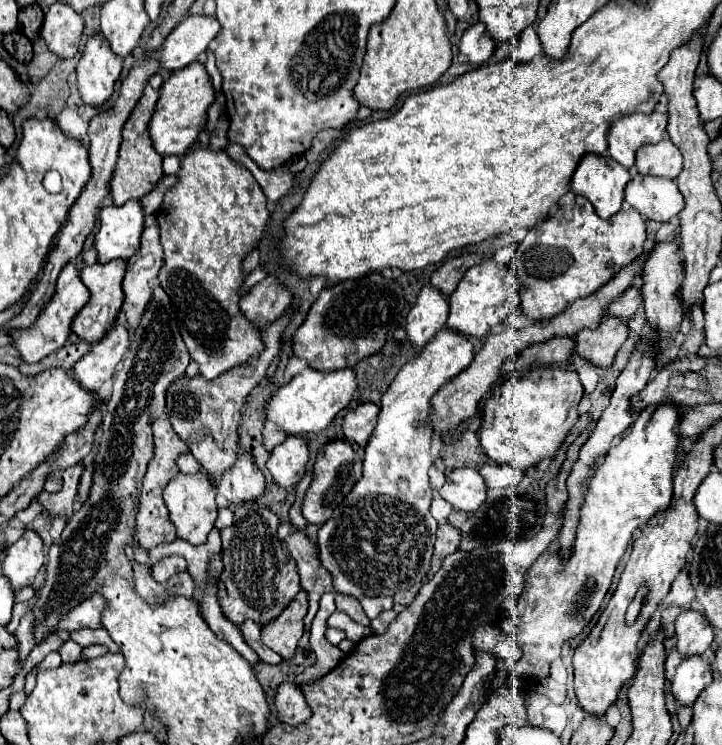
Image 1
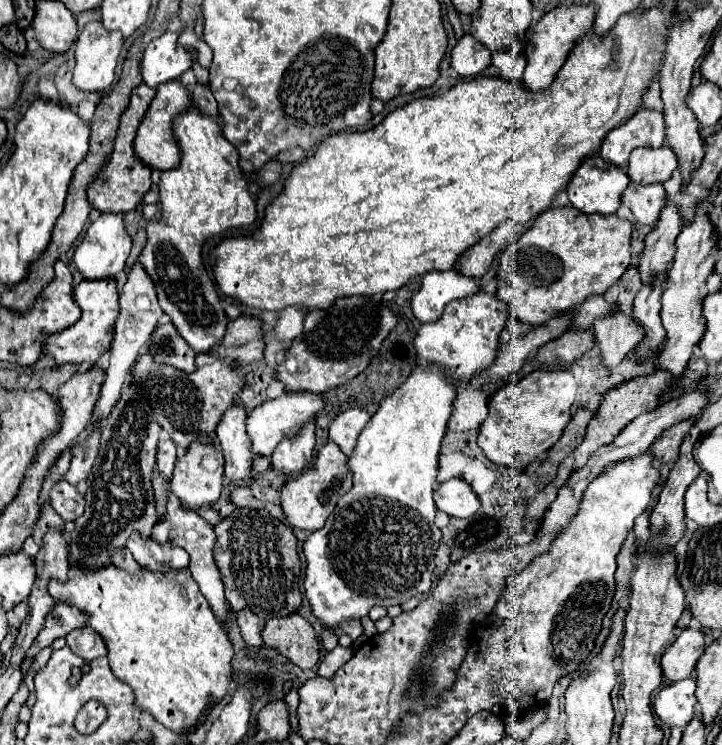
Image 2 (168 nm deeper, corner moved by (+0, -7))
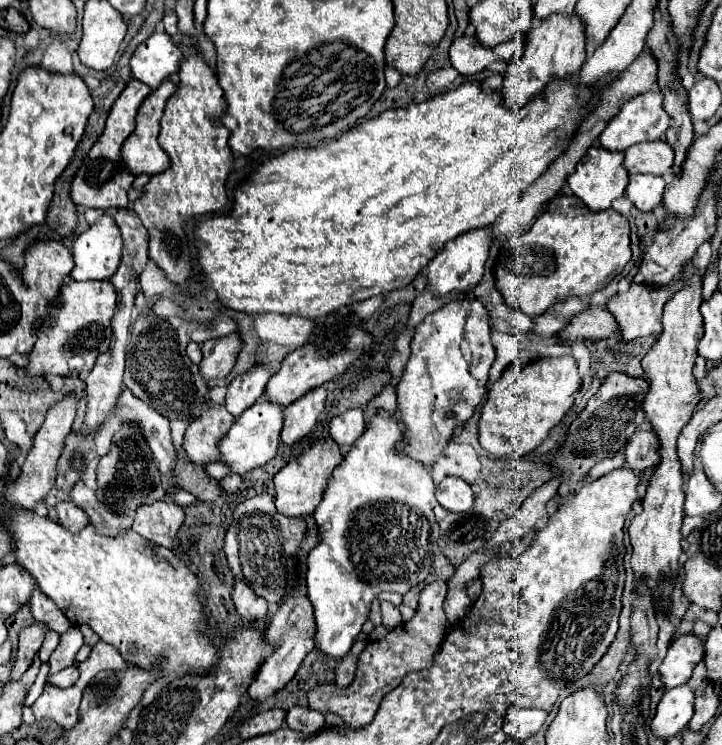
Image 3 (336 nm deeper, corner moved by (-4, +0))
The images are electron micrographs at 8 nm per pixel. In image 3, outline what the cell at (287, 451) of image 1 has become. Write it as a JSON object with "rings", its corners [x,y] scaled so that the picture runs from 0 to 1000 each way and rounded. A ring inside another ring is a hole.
{"rings":[[[443,517],[393,549],[393,576],[391,576],[393,597],[416,595],[435,576],[449,549],[449,538],[452,538],[452,519]]]}

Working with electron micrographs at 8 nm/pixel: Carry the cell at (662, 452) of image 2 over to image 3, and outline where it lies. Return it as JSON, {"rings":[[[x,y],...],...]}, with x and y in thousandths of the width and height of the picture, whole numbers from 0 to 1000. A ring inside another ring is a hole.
{"rings":[[[881,579],[870,600],[864,603],[864,613],[867,613],[864,627],[881,635],[898,627],[909,627],[909,621],[914,621],[914,611],[909,600],[911,600],[911,589],[906,579]]]}

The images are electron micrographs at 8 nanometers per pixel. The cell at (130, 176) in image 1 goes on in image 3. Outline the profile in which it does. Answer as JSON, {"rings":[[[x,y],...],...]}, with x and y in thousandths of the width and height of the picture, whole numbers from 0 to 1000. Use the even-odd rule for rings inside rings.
{"rings":[[[180,106],[177,114],[172,117],[172,122],[166,125],[166,130],[158,136],[139,187],[127,195],[127,200],[122,203],[122,208],[116,211],[114,221],[108,224],[108,230],[100,240],[97,262],[100,262],[100,270],[105,275],[111,275],[111,278],[141,278],[141,281],[147,281],[147,278],[177,278],[177,272],[180,272],[177,270],[177,254],[186,246],[186,235],[177,232],[177,227],[166,211],[166,197],[177,187],[177,181],[186,176],[188,149],[208,122],[211,119],[205,114],[199,114],[188,106]]]}

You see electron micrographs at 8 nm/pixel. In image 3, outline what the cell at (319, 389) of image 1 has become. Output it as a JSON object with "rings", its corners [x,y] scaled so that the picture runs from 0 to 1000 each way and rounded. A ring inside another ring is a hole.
{"rings":[[[357,538],[349,546],[343,546],[319,573],[319,579],[302,592],[305,605],[305,621],[316,624],[321,635],[338,638],[341,632],[349,632],[355,627],[368,624],[385,605],[388,597],[388,579],[393,565],[393,549],[382,546],[371,538]]]}

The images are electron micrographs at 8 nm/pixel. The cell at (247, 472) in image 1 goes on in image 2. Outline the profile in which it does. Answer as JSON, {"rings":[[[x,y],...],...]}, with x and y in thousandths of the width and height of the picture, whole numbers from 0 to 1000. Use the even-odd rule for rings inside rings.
{"rings":[[[321,545],[321,550],[310,556],[305,572],[299,574],[299,585],[313,617],[310,642],[316,650],[341,650],[349,642],[352,607],[338,564],[341,553],[332,545]]]}

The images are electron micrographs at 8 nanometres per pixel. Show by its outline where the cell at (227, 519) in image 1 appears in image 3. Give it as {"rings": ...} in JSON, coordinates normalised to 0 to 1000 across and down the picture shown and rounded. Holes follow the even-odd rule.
{"rings":[[[244,654],[244,659],[241,659],[241,667],[238,667],[247,678],[252,678],[252,681],[260,681],[260,678],[266,678],[269,672],[271,672],[271,664],[266,664],[266,662],[260,662],[260,659],[255,659],[255,656],[249,656],[249,654]]]}

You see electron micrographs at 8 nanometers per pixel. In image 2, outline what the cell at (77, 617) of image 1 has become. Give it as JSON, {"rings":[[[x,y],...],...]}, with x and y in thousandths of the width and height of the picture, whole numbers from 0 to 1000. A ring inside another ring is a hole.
{"rings":[[[94,811],[75,813],[72,821],[66,824],[66,830],[64,830],[61,843],[50,854],[47,867],[42,867],[39,881],[50,881],[58,870],[66,870],[78,856],[91,854],[97,846],[119,840],[119,835],[122,835],[119,824],[111,821],[105,813],[94,813]]]}

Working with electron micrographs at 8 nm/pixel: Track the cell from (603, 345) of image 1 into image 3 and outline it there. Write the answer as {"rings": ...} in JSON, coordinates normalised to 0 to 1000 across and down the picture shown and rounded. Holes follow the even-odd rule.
{"rings":[[[934,374],[928,380],[920,380],[920,383],[909,383],[909,380],[875,380],[875,385],[867,391],[867,393],[856,393],[850,396],[845,404],[842,404],[842,415],[845,420],[853,426],[856,436],[859,436],[859,447],[861,447],[861,455],[864,458],[875,458],[875,455],[884,455],[884,452],[895,452],[895,450],[906,450],[911,452],[914,444],[917,444],[917,412],[920,407],[936,393],[942,391],[945,385],[945,377],[942,374]]]}

